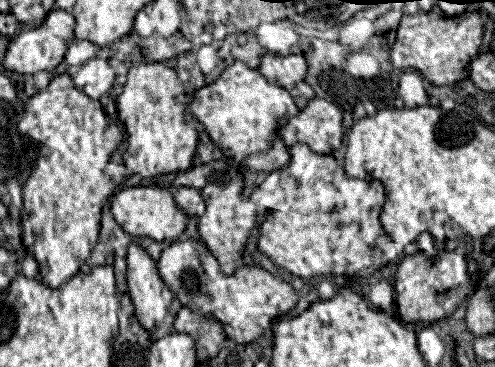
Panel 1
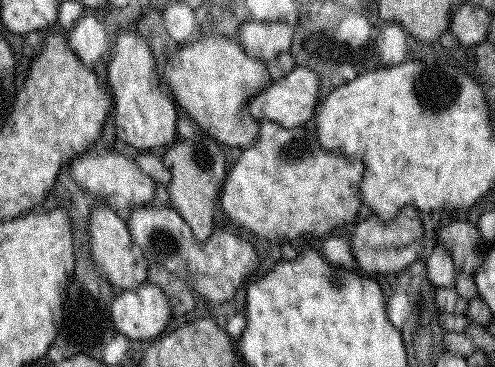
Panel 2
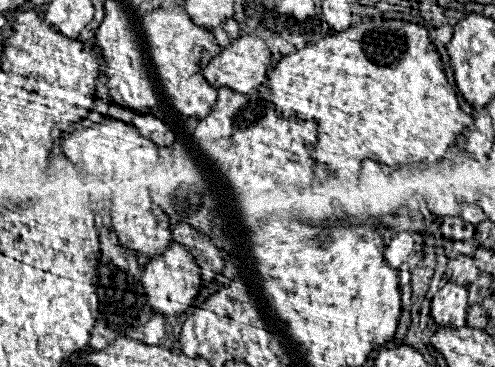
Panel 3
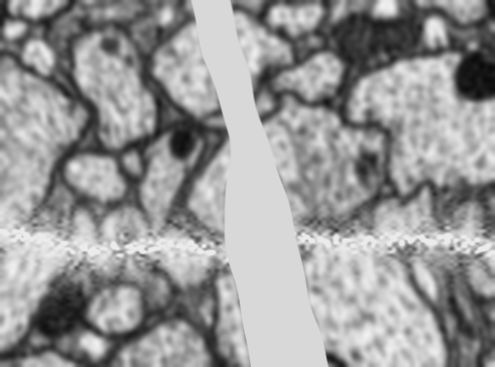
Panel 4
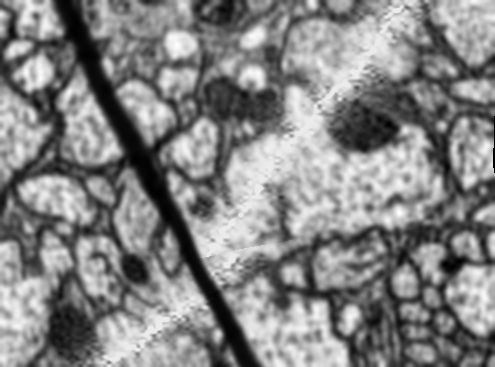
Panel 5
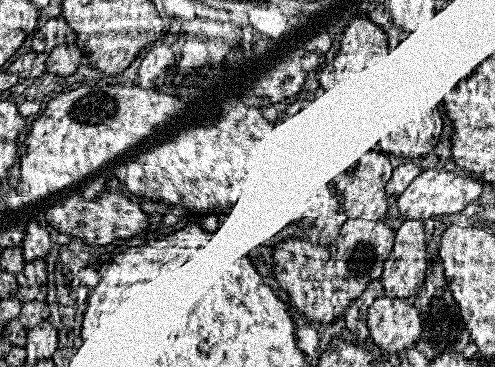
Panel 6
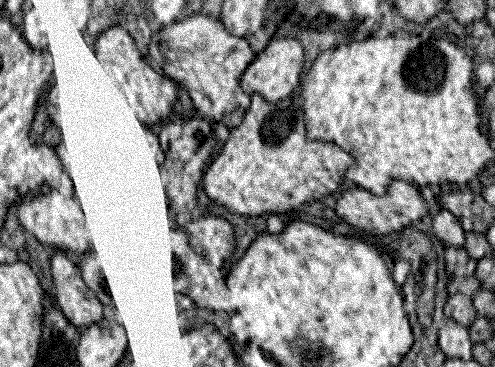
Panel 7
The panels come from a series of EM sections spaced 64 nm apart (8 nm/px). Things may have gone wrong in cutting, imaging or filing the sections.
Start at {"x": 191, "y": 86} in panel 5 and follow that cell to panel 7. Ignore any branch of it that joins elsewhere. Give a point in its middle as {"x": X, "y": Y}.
{"x": 243, "y": 14}

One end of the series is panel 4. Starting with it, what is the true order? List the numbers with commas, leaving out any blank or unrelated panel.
4, 1, 5, 2, 3, 6, 7

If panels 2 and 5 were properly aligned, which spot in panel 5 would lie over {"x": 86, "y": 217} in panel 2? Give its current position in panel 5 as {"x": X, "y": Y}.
{"x": 36, "y": 245}

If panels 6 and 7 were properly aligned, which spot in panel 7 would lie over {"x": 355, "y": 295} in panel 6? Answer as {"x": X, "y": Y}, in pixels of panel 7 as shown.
{"x": 181, "y": 290}

